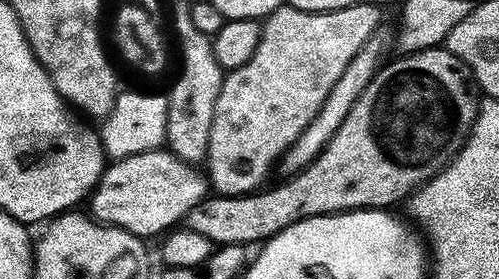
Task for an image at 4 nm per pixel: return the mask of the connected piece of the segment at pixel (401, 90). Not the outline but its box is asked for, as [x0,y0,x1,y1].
[185,46,480,246]

